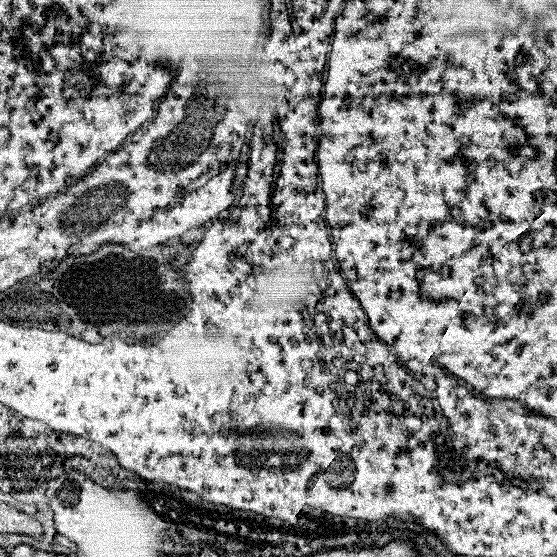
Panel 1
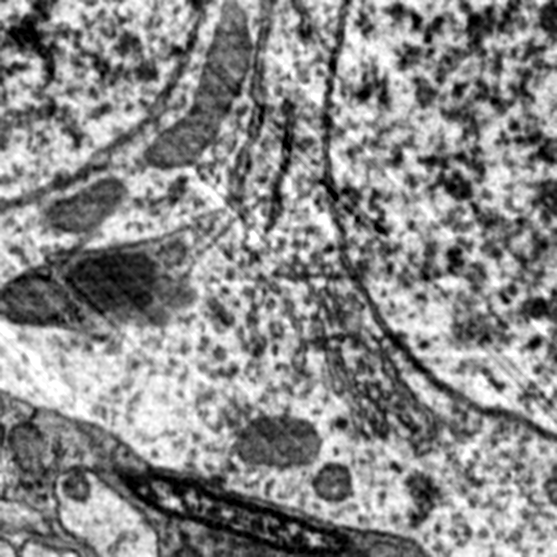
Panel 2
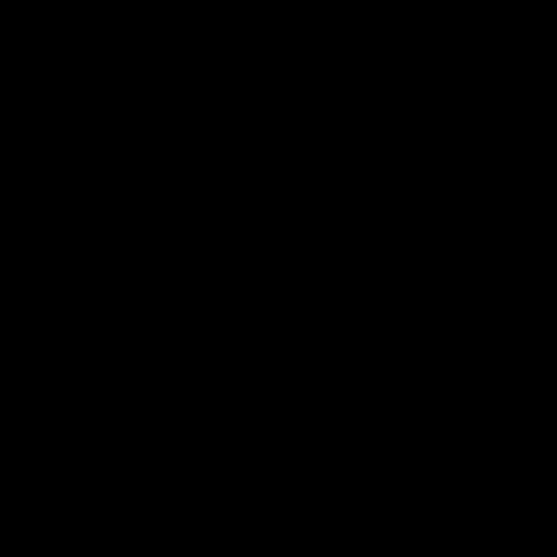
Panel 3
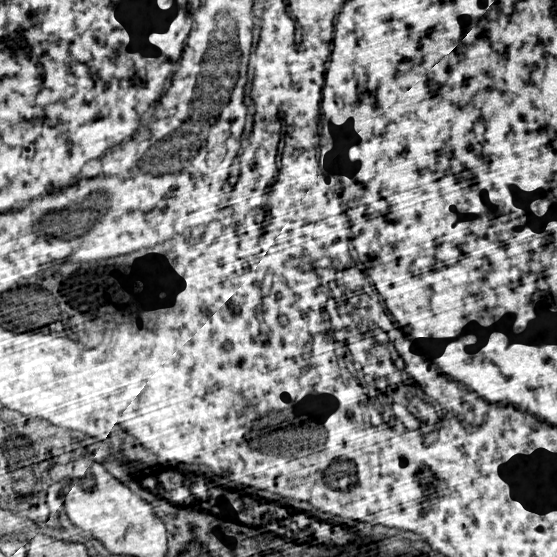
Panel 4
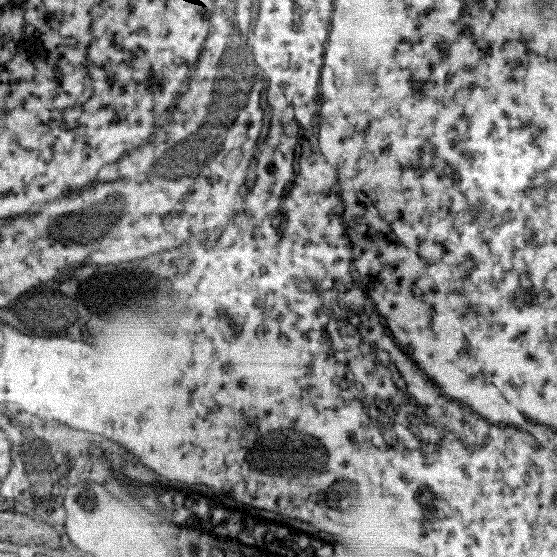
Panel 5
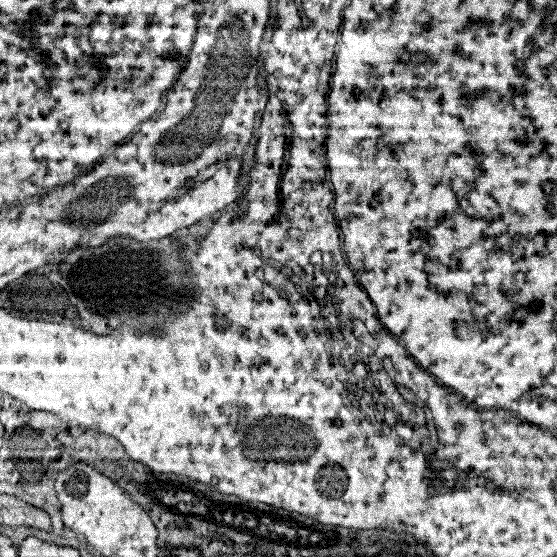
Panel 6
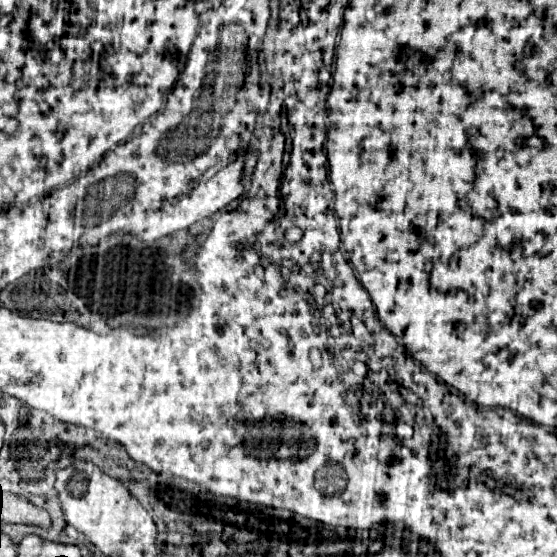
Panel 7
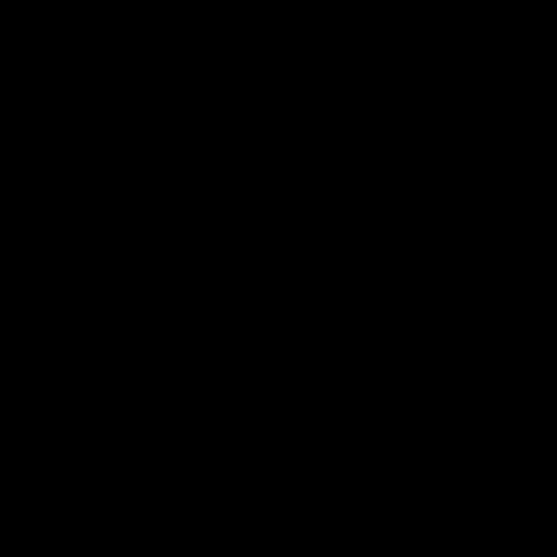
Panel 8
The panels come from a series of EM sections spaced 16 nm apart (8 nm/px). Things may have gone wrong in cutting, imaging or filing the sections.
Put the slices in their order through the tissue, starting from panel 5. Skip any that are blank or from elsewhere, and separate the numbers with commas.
5, 4, 2, 6, 1, 7

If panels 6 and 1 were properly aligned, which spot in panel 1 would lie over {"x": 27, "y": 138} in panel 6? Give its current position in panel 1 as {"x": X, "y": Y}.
{"x": 19, "y": 147}

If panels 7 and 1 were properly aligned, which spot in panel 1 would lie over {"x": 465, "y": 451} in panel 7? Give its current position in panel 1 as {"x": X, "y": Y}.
{"x": 473, "y": 442}

